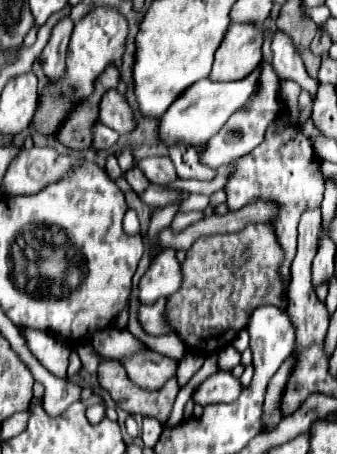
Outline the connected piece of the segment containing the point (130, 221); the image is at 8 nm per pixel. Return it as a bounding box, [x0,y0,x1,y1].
[124,209,140,235]

